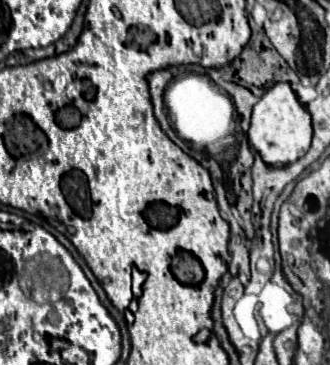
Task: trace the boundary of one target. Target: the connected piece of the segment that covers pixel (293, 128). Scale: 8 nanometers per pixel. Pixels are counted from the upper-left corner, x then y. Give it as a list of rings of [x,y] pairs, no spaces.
[[[276,83],[252,107],[252,121],[248,129],[250,149],[254,149],[266,165],[276,167],[276,165],[288,165],[298,161],[310,149],[310,141],[312,141],[310,113],[298,101],[296,93],[288,83]]]

